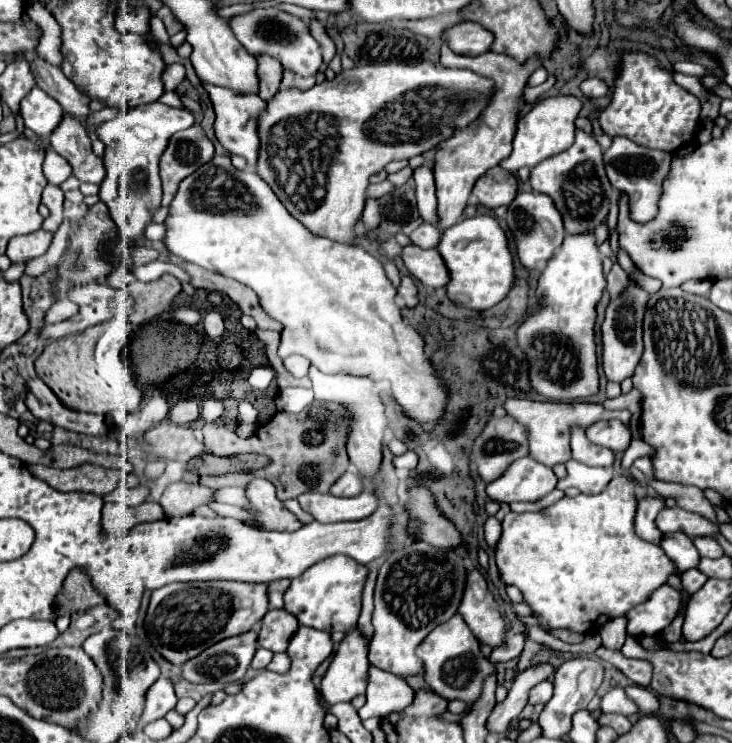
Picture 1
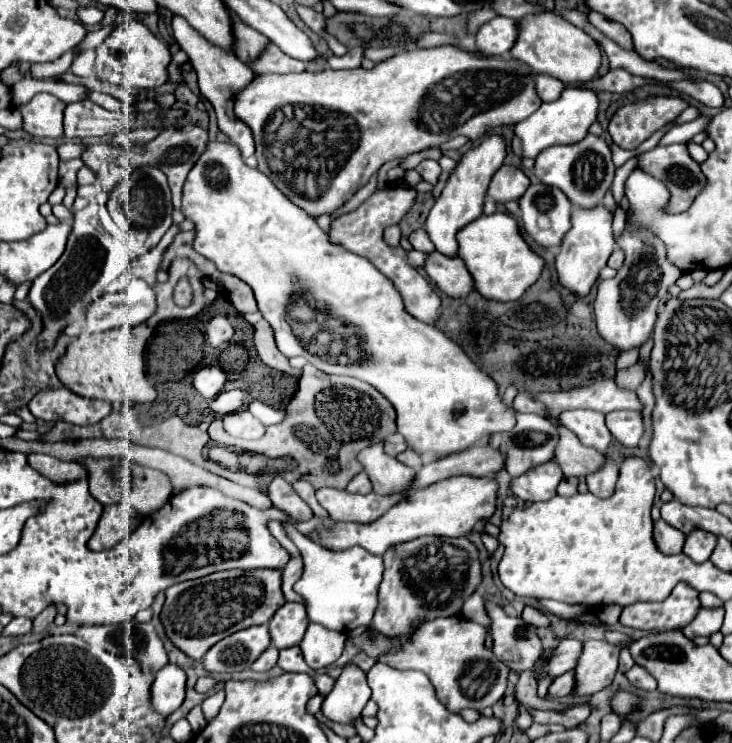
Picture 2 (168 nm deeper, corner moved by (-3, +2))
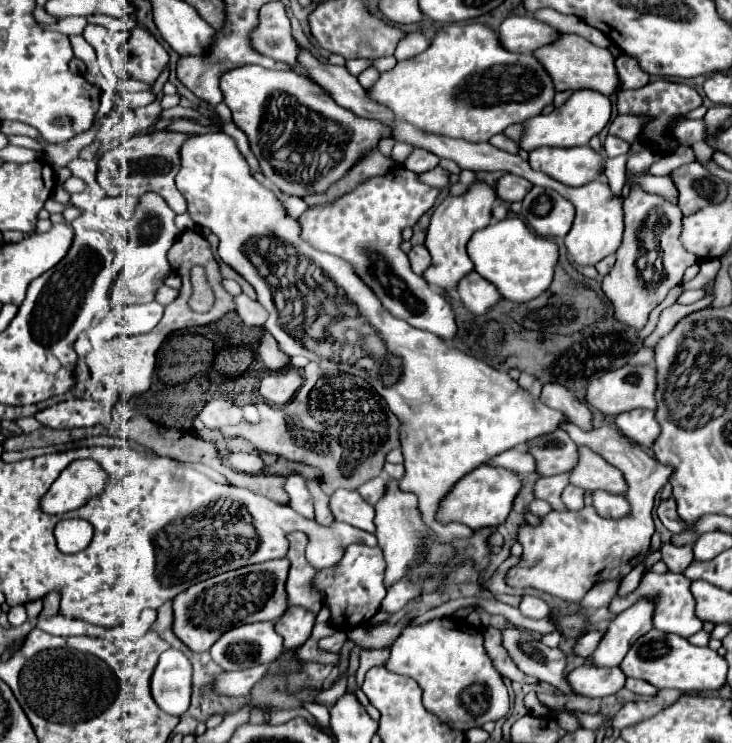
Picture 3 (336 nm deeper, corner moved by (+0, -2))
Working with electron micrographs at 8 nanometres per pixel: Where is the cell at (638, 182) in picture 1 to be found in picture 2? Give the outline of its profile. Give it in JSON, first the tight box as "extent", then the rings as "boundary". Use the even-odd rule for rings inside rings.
{"extent":[636,144,704,214],"boundary":[[[670,144],[670,146],[656,146],[654,150],[642,152],[636,156],[638,160],[638,168],[650,176],[654,176],[656,180],[664,182],[668,192],[670,192],[670,200],[666,204],[666,214],[676,214],[676,212],[684,212],[690,204],[692,198],[702,190],[704,186],[704,174],[700,174],[700,166],[698,162],[694,162],[688,156],[686,144]]]}

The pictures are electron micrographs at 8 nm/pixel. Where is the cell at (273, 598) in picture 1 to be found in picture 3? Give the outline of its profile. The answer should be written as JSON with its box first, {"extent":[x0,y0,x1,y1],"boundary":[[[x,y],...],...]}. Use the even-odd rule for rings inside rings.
{"extent":[287,532,323,614],"boundary":[[[293,532],[293,534],[289,534],[289,542],[291,542],[289,552],[287,552],[287,558],[291,562],[291,570],[289,570],[289,578],[287,578],[289,604],[305,606],[317,614],[323,606],[323,598],[321,598],[319,590],[311,584],[317,570],[305,560],[305,546],[307,546],[309,538],[305,532]]]}

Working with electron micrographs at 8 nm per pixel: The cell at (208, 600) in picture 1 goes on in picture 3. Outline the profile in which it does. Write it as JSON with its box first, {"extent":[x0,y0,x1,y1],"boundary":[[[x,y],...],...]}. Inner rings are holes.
{"extent":[173,558,289,652],"boundary":[[[277,558],[253,566],[243,566],[239,570],[231,570],[191,586],[189,590],[181,592],[179,598],[173,600],[175,634],[193,652],[205,652],[233,626],[261,620],[277,620],[289,606],[285,592],[287,572],[289,572],[289,560]]]}

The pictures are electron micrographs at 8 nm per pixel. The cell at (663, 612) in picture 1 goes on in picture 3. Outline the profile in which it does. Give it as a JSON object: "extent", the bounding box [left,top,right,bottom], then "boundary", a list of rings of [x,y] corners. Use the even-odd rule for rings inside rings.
{"extent":[609,572,703,638],"boundary":[[[645,572],[645,576],[641,578],[639,586],[631,594],[627,594],[625,598],[613,596],[609,608],[611,608],[613,616],[617,616],[621,610],[627,610],[633,602],[637,602],[643,596],[657,598],[657,610],[655,610],[655,620],[653,620],[655,628],[679,634],[683,638],[689,638],[689,636],[693,636],[695,632],[699,632],[703,628],[703,622],[695,616],[695,600],[693,600],[693,594],[691,594],[689,586],[691,586],[691,580],[685,578],[683,574],[669,574],[669,572],[667,574],[655,574],[655,572]]]}

